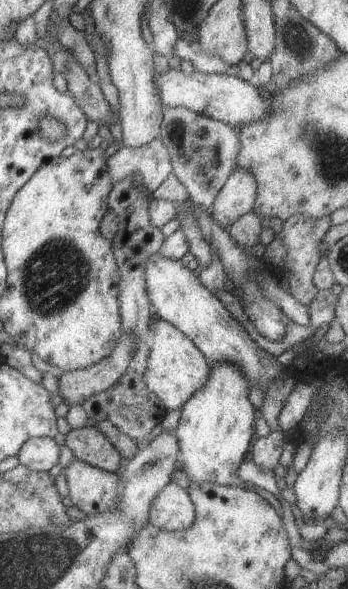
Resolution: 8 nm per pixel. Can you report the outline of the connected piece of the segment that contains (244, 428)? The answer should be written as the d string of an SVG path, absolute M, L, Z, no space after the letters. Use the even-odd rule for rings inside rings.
M211 363L207 383L197 389L182 407L180 423L175 429L183 471L192 483L221 483L235 485L259 493L263 499L272 499L268 491L256 488L237 477L237 469L249 449L258 411L248 395L249 379L233 363Z

